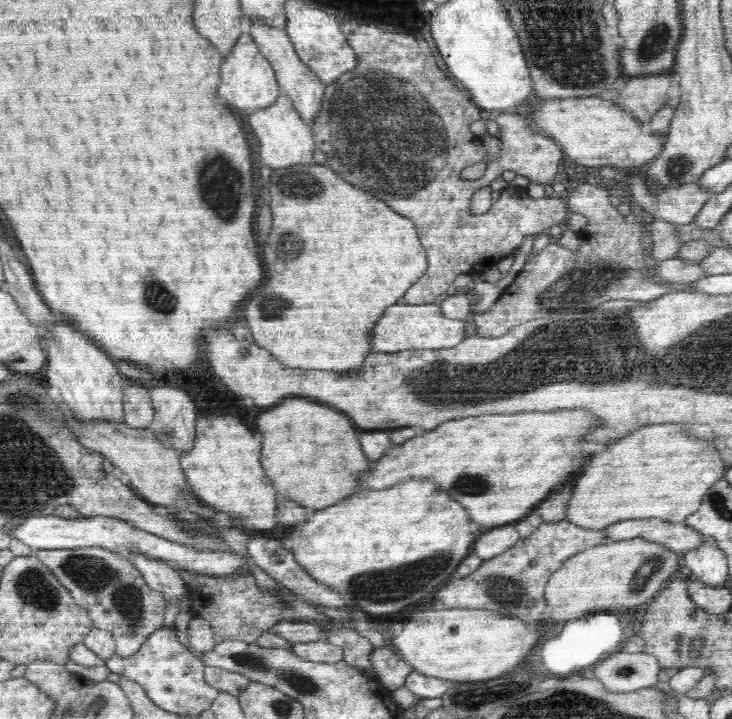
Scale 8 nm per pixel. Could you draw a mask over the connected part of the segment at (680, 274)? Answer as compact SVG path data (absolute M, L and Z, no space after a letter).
M675 256L659 261L652 267L653 278L672 283L691 283L708 276L704 275L700 261L688 262Z

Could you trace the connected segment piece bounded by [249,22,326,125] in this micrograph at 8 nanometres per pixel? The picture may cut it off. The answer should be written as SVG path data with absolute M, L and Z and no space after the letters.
M252 22L249 33L252 35L262 57L272 65L282 92L292 99L292 104L300 117L304 118L304 121L309 125L316 122L314 117L320 110L326 84L309 69L309 66L306 66L305 62L299 60L294 45L285 29L268 26L262 22Z

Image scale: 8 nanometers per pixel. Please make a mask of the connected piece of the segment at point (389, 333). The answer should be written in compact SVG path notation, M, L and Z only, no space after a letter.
M434 303L394 304L384 310L371 332L371 348L374 353L397 353L416 349L440 350L452 348L466 338L463 321L446 318L441 313L441 308Z

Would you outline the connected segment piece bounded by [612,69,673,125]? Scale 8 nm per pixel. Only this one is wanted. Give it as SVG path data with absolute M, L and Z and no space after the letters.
M671 69L660 74L646 74L627 79L625 86L612 101L631 112L638 123L646 125L669 100L667 92L672 73Z

